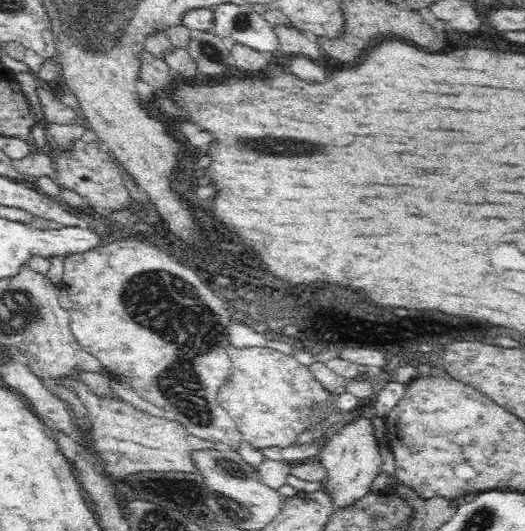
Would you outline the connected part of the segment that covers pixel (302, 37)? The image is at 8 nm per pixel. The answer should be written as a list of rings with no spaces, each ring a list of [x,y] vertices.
[[[278,24],[273,28],[279,41],[279,53],[286,53],[292,57],[310,57],[312,61],[320,59],[319,42],[313,36],[292,25]]]

